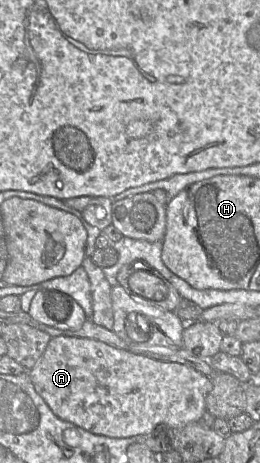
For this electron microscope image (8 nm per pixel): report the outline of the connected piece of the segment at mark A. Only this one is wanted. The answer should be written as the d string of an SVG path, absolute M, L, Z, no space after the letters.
M63 335L52 337L37 363L26 371L36 392L57 417L93 434L112 438L148 435L158 425L179 429L198 422L207 411L205 400L212 389L209 377L185 364L157 360L90 338Z

